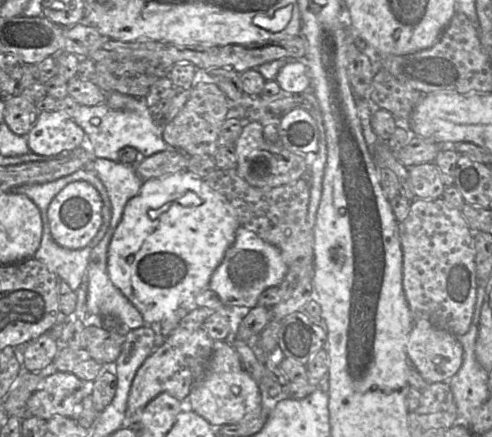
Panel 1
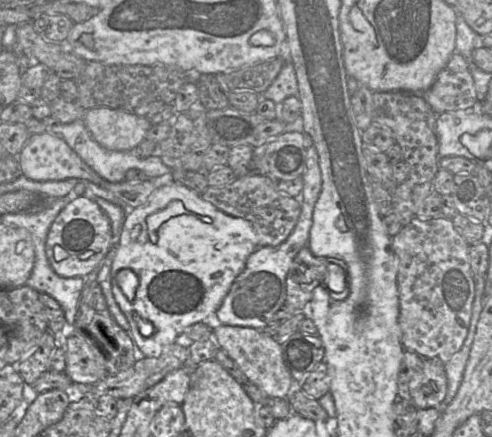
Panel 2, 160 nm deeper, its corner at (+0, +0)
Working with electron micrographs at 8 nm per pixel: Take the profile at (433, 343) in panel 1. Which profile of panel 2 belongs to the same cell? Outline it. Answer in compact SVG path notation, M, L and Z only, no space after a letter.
M437 358L423 359L422 366L415 372L409 383L411 402L416 409L439 408L447 391L445 363Z

